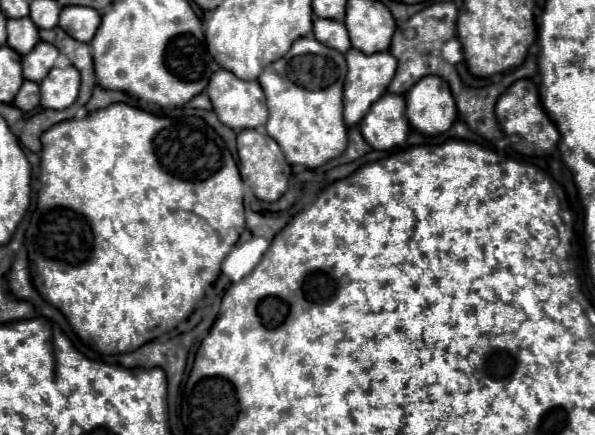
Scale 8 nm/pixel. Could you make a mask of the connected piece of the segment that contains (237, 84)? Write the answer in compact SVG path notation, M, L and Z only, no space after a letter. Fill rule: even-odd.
M219 69L211 75L211 81L205 89L213 103L213 111L217 113L219 121L233 131L241 129L261 129L267 123L267 105L265 105L265 93L257 81L243 81L235 77L227 69Z

